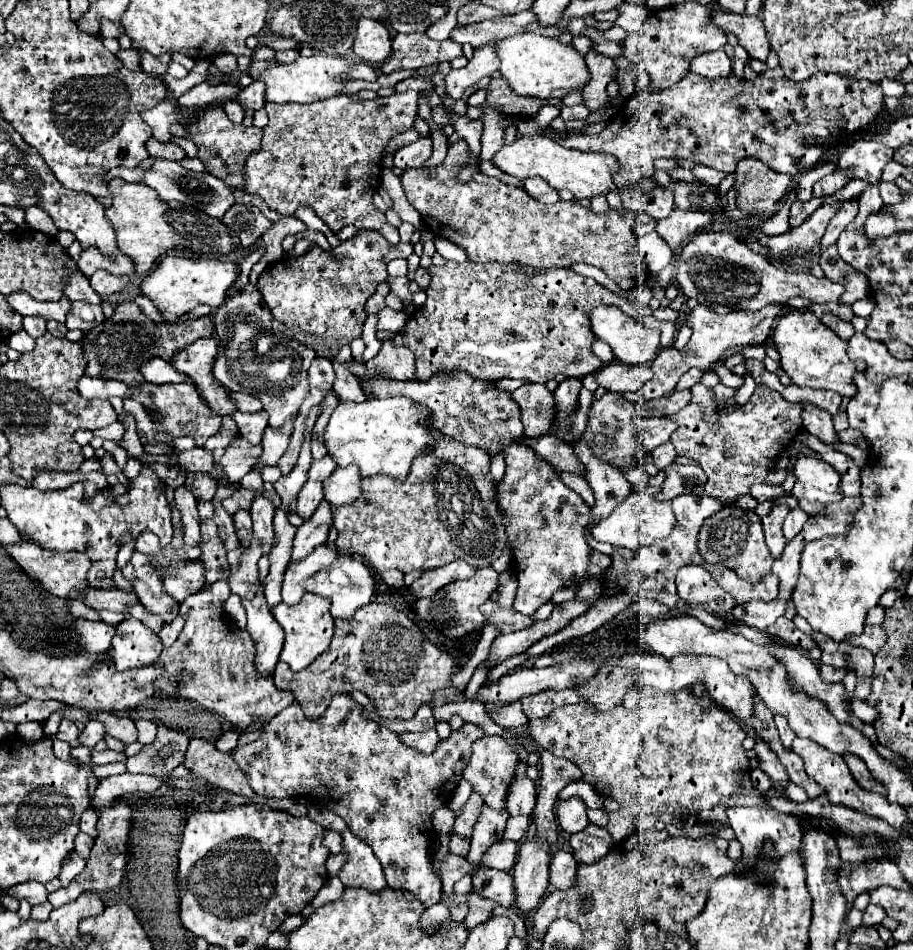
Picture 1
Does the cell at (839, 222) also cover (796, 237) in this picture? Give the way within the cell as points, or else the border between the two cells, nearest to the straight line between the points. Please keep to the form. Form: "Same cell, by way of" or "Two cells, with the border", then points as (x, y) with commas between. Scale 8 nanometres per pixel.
Two cells, with the border (822, 253), (820, 251), (821, 238), (834, 213), (837, 213), (842, 208), (843, 201)

